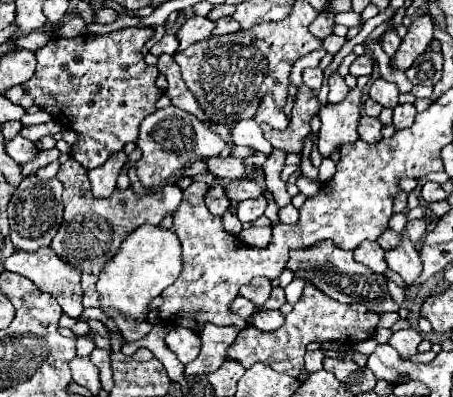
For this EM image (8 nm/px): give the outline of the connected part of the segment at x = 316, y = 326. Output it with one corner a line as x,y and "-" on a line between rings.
307,283
303,289
303,297
299,299
299,303
295,303
293,311
285,317
283,327
279,327
277,331
265,332
249,325
247,329
239,331
237,339
233,341
233,345
227,351
227,359
239,361
245,369
249,369
253,363
261,361
261,363
269,365
271,369
275,369
279,373
287,373
297,379
299,371
303,369
303,357
305,357
309,343
337,341
343,345
353,345
353,343
369,339
376,332
377,323
379,323
379,314
365,309
364,305
350,307
337,303
331,297
327,297
325,293
321,293
319,289
315,289
311,283

